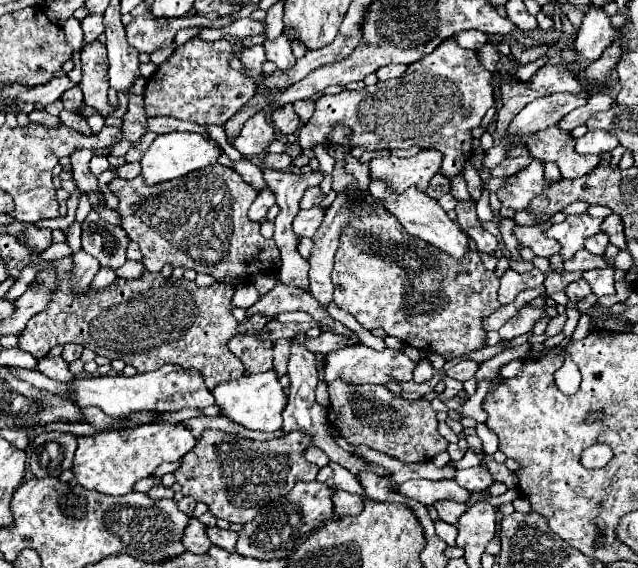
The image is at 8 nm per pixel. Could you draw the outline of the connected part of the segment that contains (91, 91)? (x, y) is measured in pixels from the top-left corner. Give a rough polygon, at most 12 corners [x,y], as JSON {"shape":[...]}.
{"shape":[[93,41],[81,51],[85,103],[101,115],[107,101],[107,49]]}

